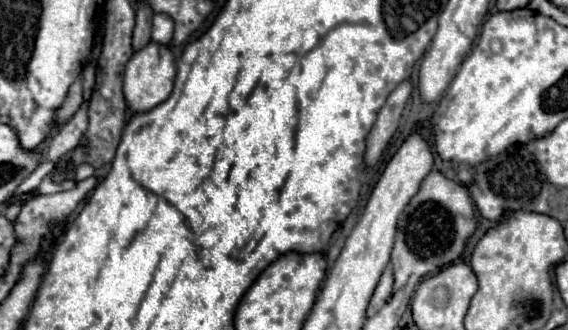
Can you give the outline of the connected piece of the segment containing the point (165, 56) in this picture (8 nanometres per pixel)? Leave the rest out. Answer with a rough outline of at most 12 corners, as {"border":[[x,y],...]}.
{"border":[[148,43],[124,73],[130,113],[162,103],[176,77],[166,45]]}

